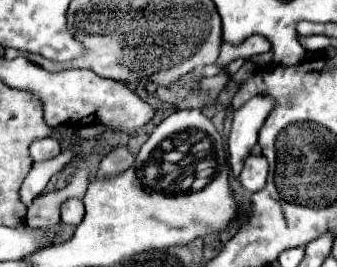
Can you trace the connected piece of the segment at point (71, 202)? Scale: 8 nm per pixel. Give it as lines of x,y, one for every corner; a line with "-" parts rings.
67,199
61,205
61,221
69,223
69,225
79,225
81,219
85,215
85,207
79,199

